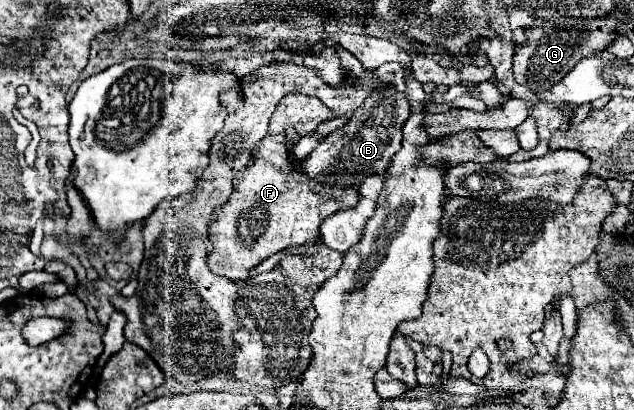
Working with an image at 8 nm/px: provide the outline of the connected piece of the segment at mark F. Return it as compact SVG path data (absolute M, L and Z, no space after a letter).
M298 91L288 93L278 103L270 119L268 135L254 147L248 165L234 173L230 199L218 207L210 219L210 241L214 243L214 251L208 255L208 267L212 273L224 275L230 281L246 281L250 269L266 257L292 245L316 243L320 239L320 223L328 215L358 203L358 187L324 187L320 181L306 177L298 169L300 163L290 157L286 127L292 127L298 137L306 137L316 133L320 123L330 119L334 119L334 113L330 113L326 105Z

